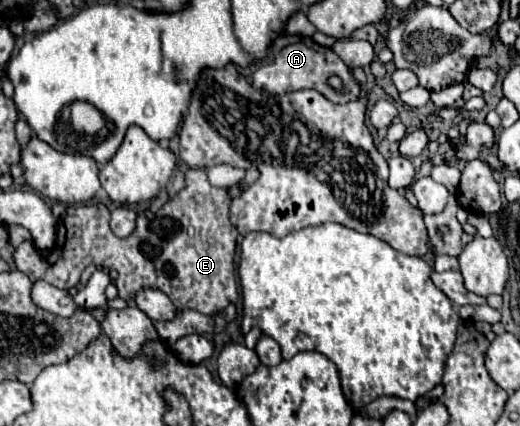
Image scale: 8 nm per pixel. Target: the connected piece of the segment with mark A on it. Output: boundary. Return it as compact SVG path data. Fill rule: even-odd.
M283 33L277 39L271 41L271 55L273 61L267 65L261 65L255 73L253 73L253 87L255 89L267 89L273 95L285 95L291 91L299 91L299 89L315 89L321 95L325 95L329 101L333 103L349 103L349 101L357 101L361 95L361 85L355 81L351 69L327 47L319 47L311 41L311 37L299 37L299 35L289 35ZM329 75L339 75L345 81L345 91L337 93L333 91L325 81Z

